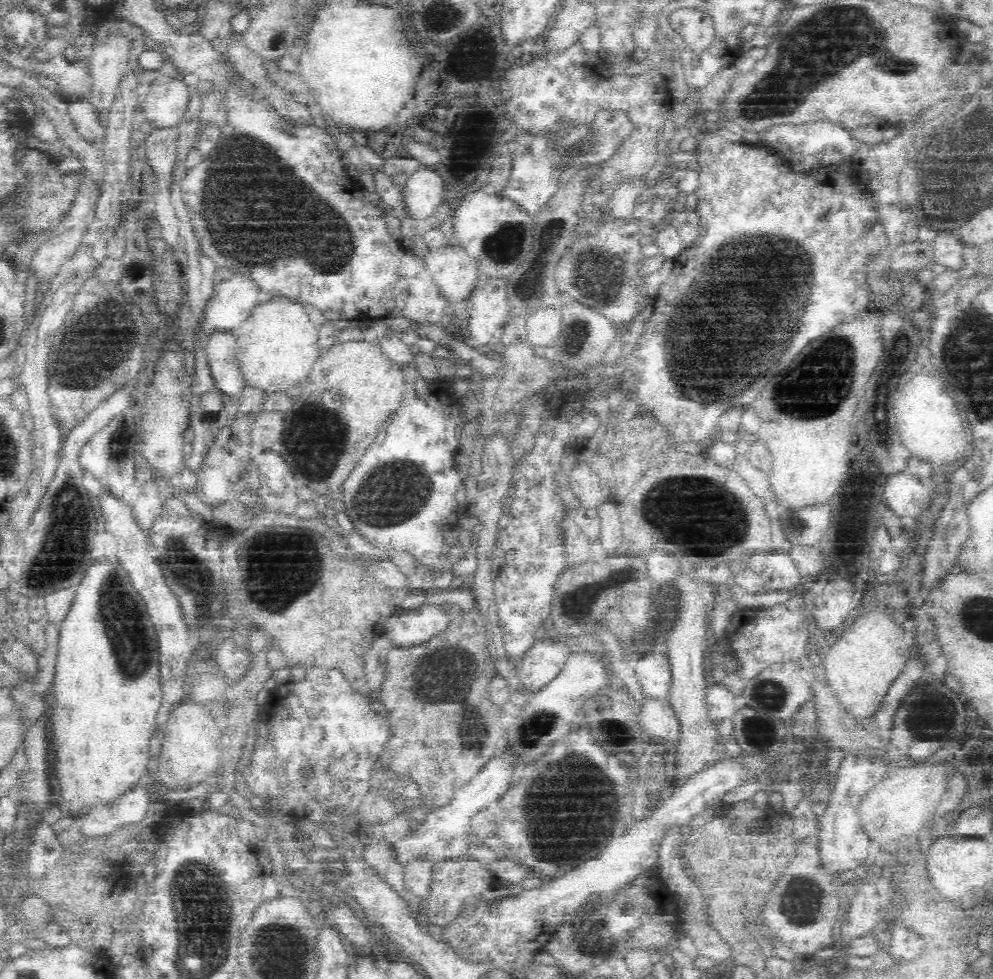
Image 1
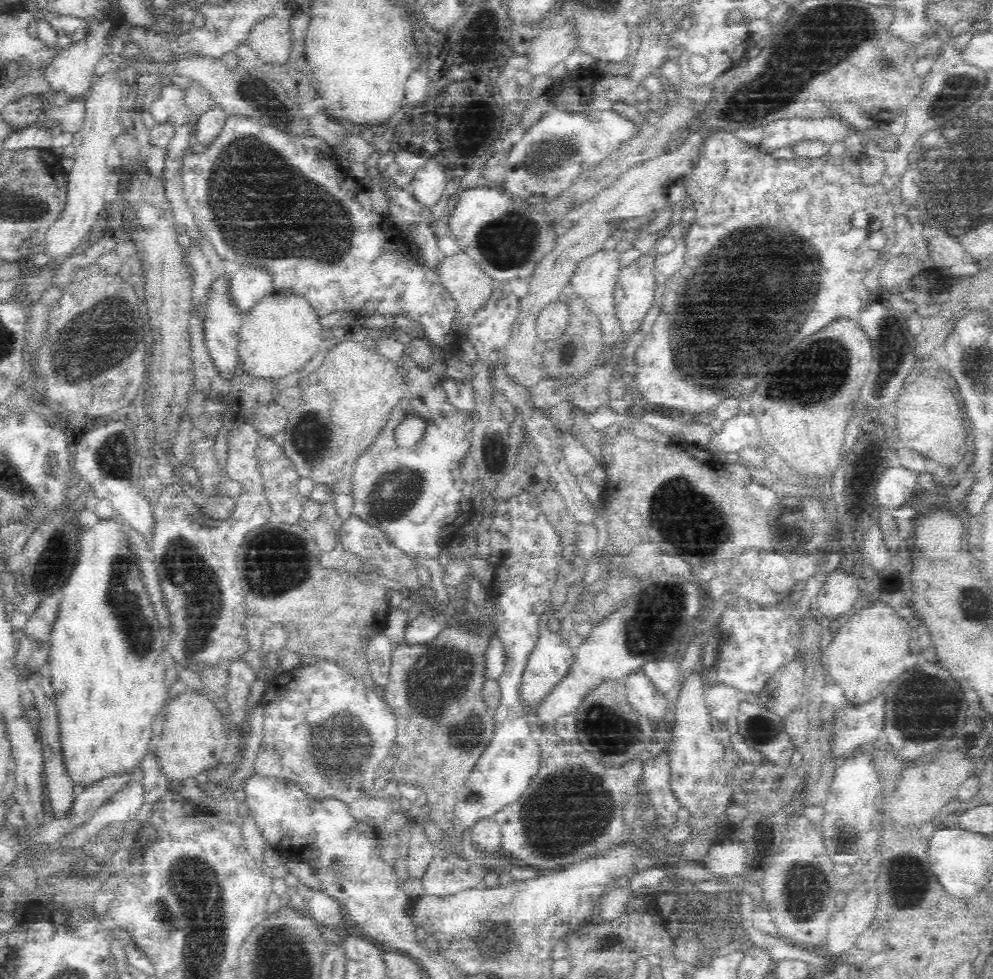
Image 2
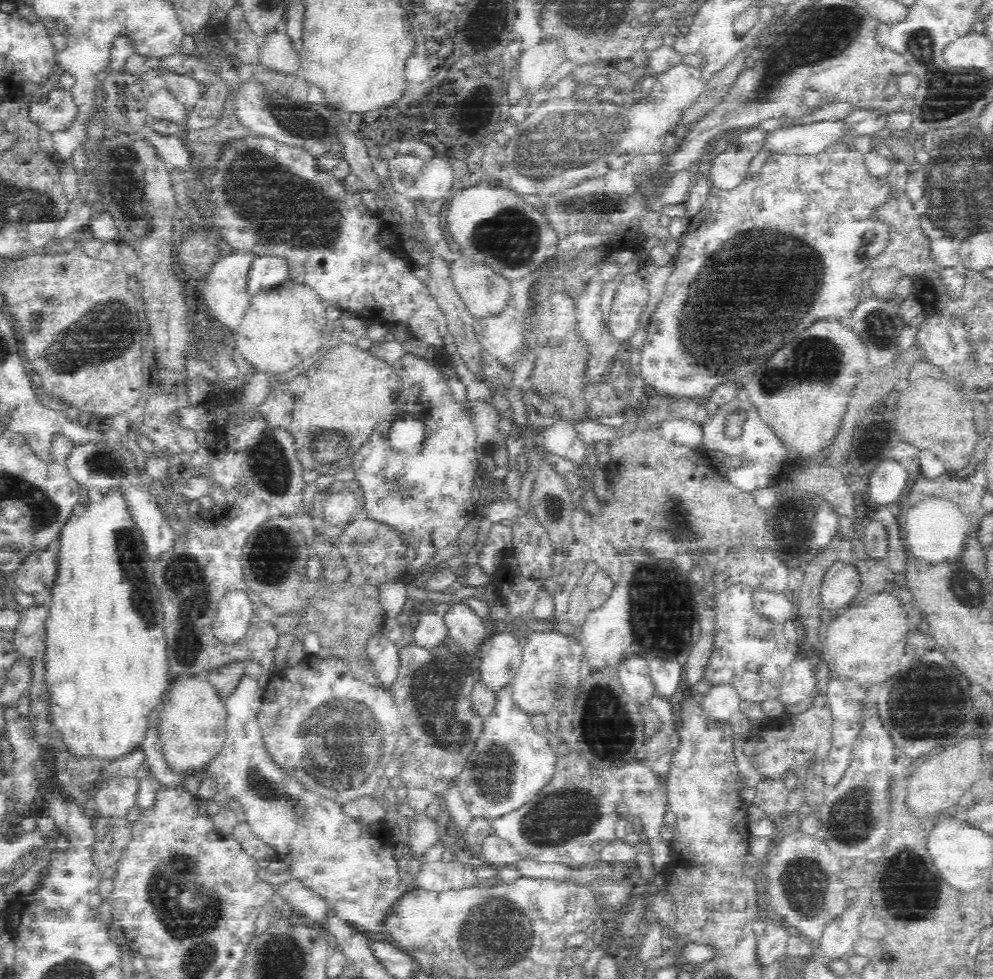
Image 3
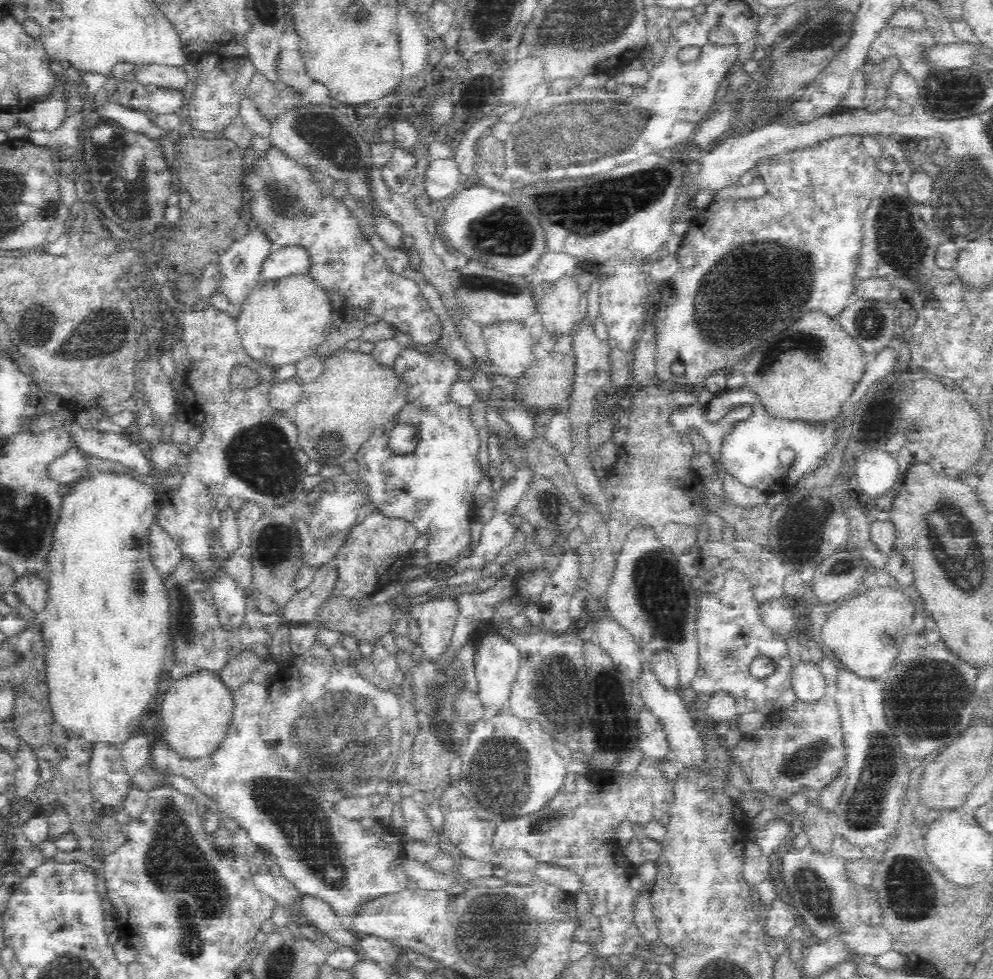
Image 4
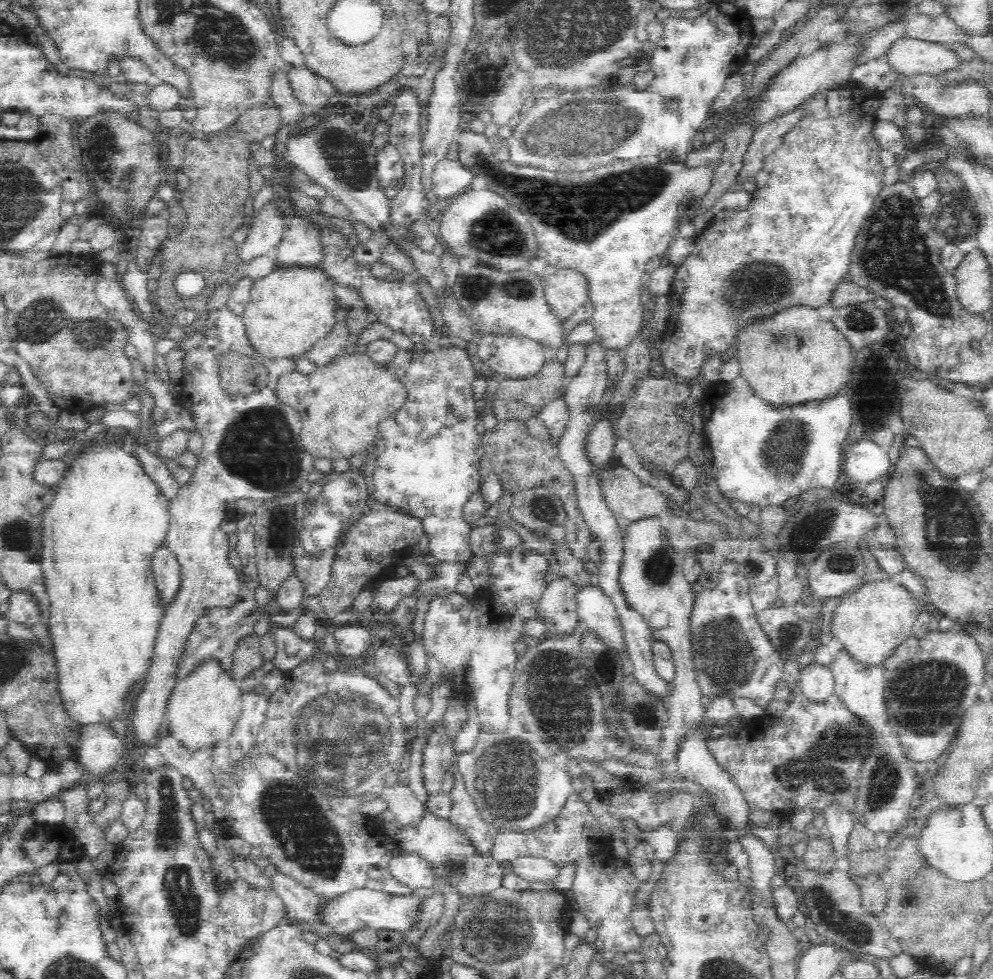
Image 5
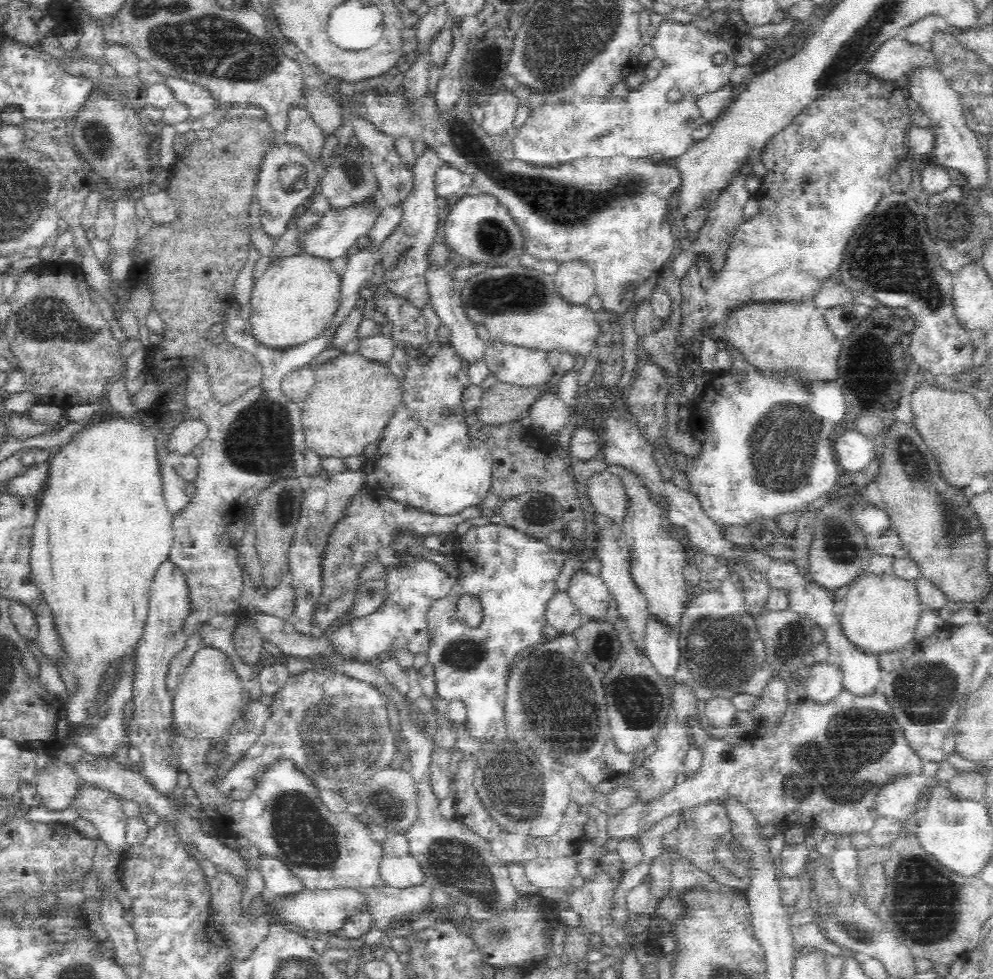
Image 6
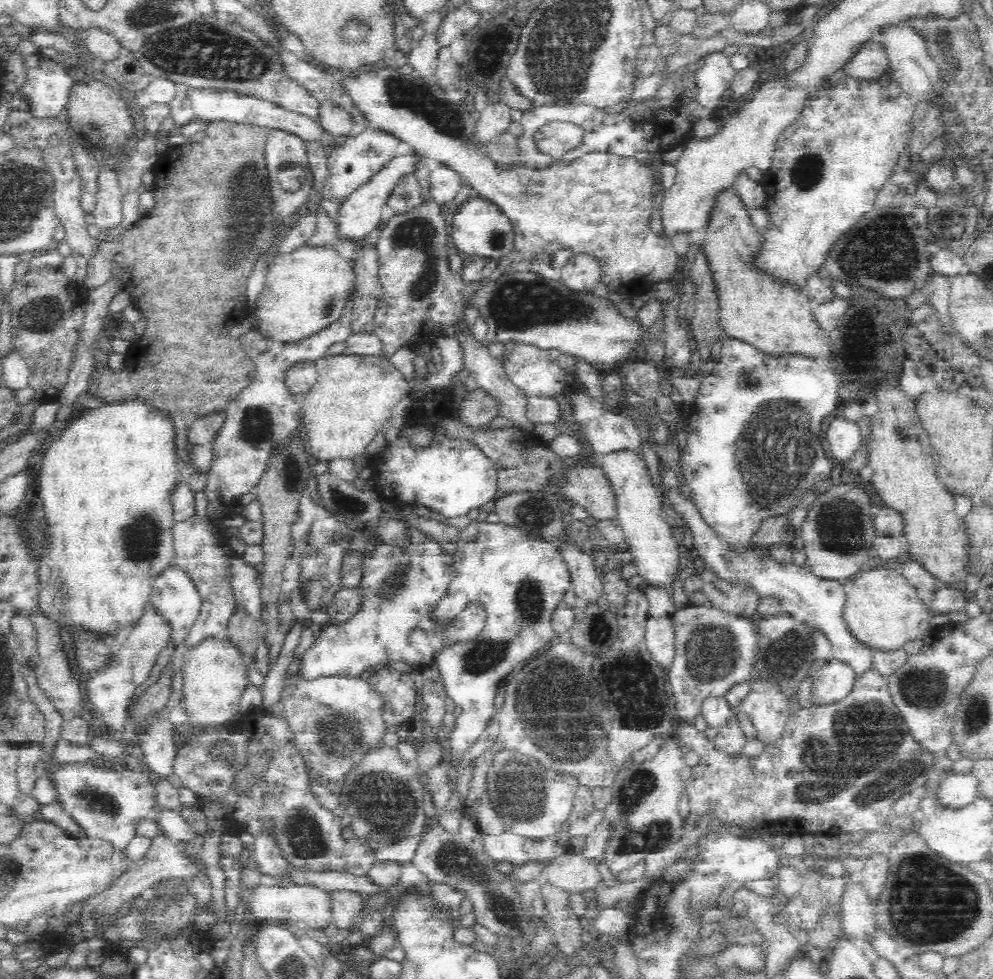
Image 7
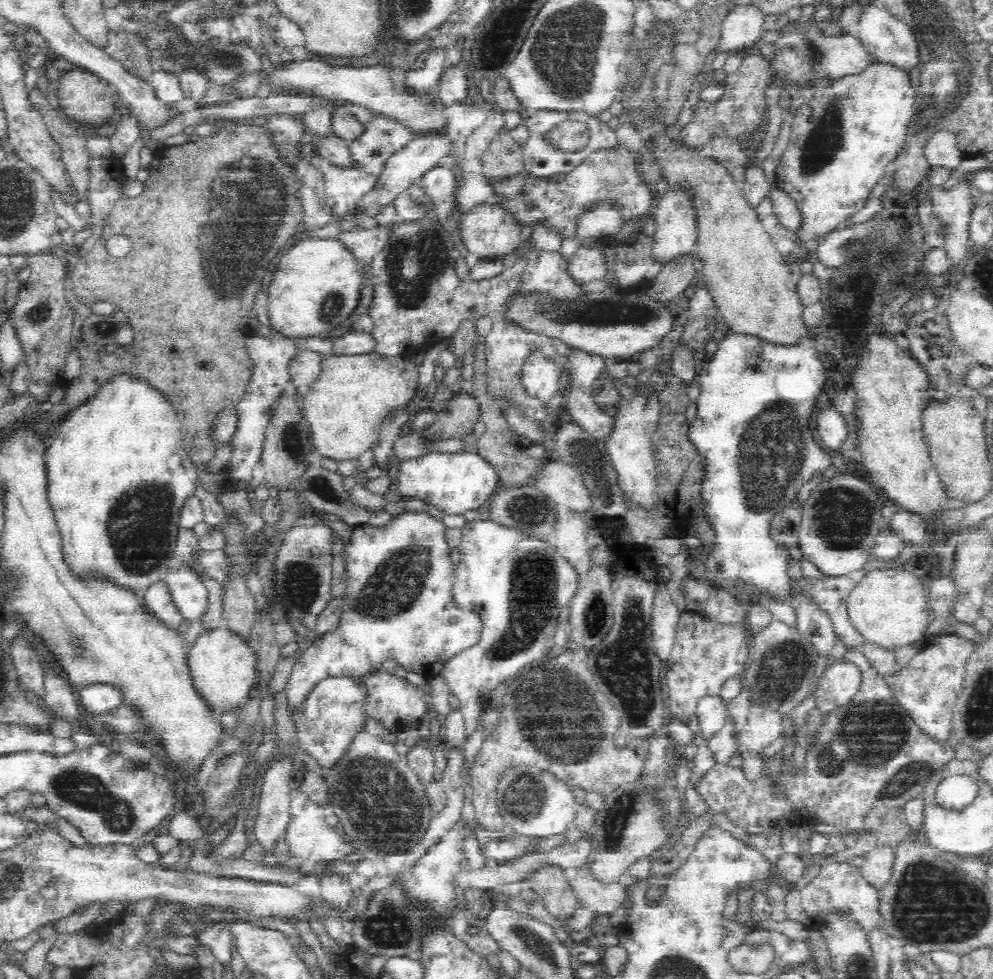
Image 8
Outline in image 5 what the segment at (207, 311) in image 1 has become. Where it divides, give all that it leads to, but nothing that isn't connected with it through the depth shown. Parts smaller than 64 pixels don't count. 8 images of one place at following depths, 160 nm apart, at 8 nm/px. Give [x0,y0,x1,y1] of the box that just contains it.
[274,219,322,269]

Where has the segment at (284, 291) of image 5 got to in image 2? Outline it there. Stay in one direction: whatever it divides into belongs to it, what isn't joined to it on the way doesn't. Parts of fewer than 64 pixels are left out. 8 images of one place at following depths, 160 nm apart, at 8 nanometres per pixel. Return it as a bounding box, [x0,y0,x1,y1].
[237,295,320,380]

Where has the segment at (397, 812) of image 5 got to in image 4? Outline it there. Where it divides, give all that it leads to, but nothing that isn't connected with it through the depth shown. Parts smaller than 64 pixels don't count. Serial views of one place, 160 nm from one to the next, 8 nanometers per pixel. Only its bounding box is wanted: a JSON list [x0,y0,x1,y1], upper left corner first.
[400,793,437,843]

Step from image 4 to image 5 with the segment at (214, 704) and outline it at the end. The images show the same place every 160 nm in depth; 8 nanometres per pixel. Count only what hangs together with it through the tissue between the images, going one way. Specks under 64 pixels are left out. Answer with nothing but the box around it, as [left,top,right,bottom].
[166,660,242,752]

